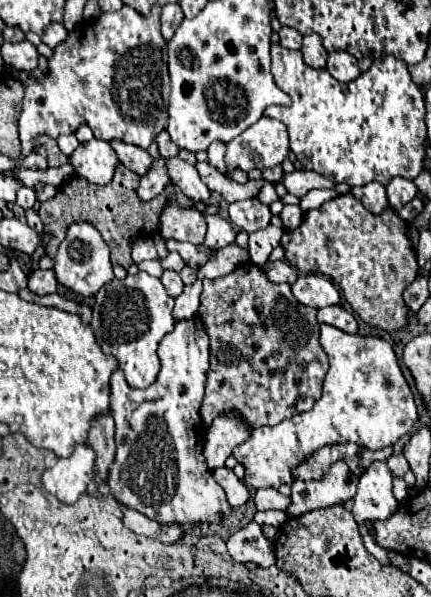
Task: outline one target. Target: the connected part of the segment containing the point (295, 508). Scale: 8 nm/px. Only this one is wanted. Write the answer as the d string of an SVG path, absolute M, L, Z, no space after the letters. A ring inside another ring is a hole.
M338 461L320 481L294 481L292 503L286 511L288 517L298 517L306 511L322 509L334 503L346 503L354 497L358 477L352 475L344 461Z

